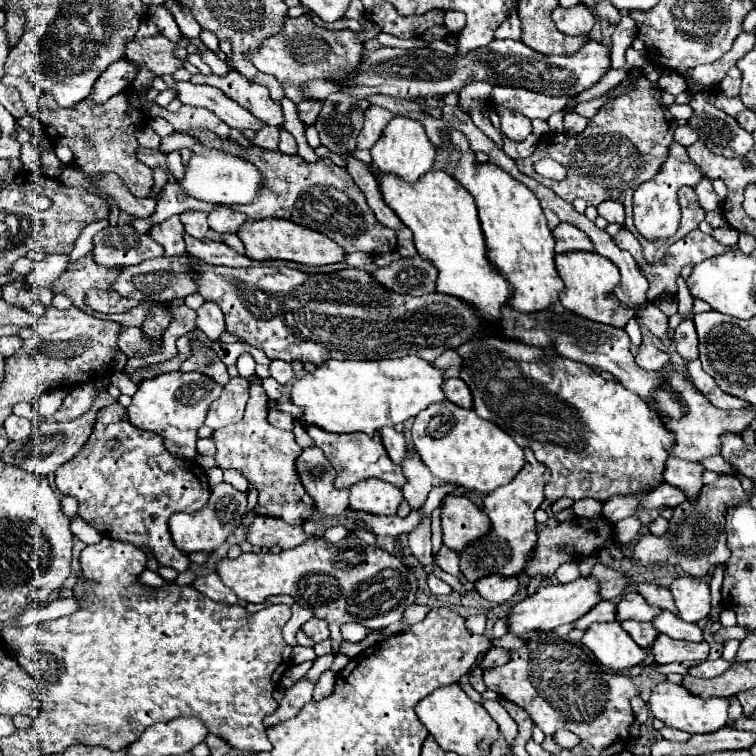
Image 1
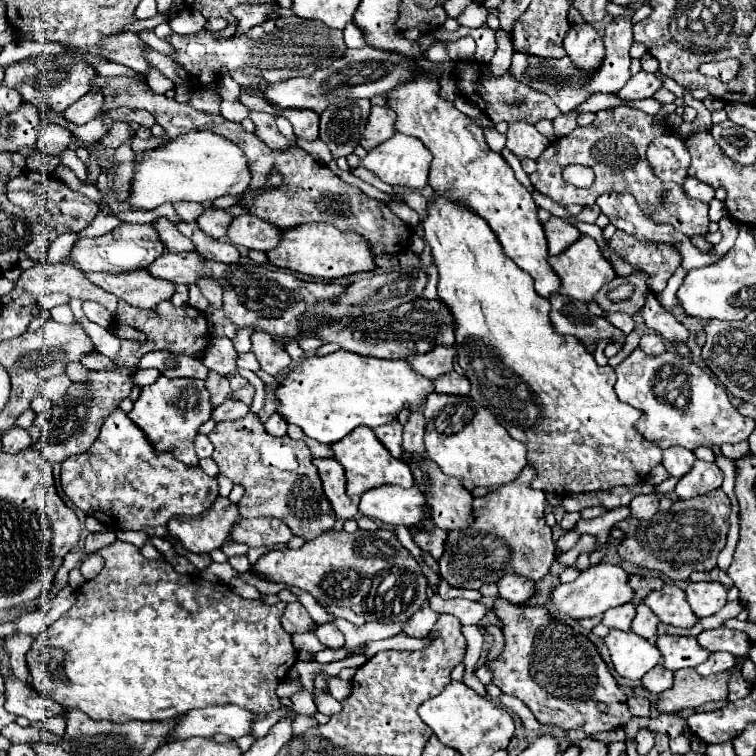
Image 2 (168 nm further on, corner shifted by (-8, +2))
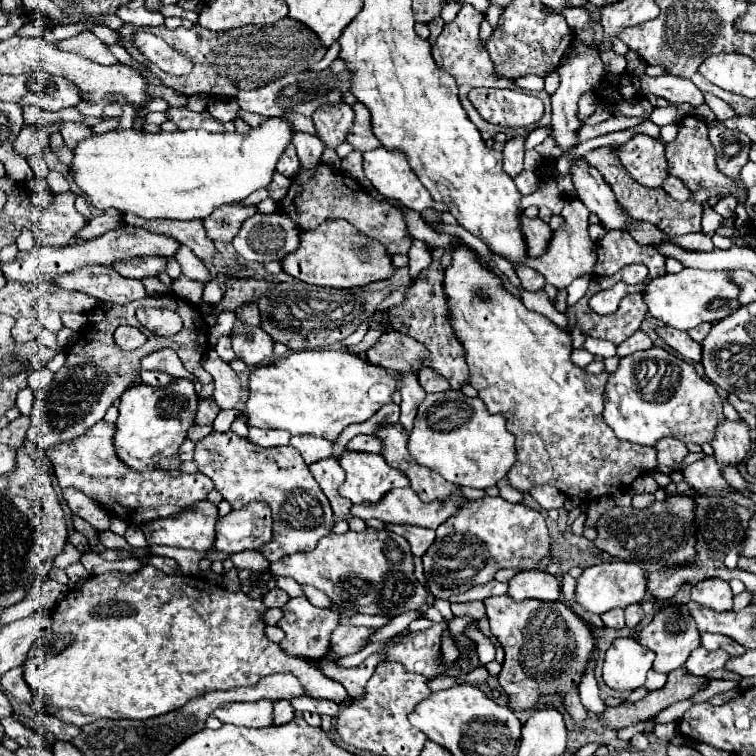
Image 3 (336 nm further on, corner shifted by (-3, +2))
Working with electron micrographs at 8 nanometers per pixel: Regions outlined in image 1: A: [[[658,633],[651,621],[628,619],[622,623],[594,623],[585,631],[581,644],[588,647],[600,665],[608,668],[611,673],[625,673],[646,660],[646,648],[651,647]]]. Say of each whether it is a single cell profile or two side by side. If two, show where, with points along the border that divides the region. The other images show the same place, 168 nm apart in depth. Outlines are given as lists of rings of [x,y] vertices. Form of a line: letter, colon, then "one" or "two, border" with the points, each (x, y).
A: two, border (621, 623), (621, 627), (645, 649)

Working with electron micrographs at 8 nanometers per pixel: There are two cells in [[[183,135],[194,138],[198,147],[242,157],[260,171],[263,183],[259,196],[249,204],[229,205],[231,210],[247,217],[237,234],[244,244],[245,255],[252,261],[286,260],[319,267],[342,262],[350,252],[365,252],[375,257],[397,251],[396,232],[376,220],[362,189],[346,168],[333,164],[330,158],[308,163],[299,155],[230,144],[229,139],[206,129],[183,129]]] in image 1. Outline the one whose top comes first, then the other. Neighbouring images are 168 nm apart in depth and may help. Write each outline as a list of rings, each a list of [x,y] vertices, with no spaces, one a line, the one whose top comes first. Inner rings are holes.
[[[183,129],[183,135],[194,138],[198,147],[221,150],[233,156],[242,157],[247,162],[256,165],[256,169],[260,171],[263,183],[260,187],[259,196],[252,199],[252,202],[249,204],[230,204],[229,208],[234,212],[246,215],[249,220],[263,220],[265,218],[290,220],[290,222],[325,234],[343,248],[346,253],[365,252],[375,257],[375,255],[397,251],[396,232],[383,226],[380,224],[380,221],[376,220],[373,210],[369,208],[364,193],[362,193],[362,189],[354,183],[352,176],[350,176],[346,168],[340,168],[333,164],[330,158],[322,157],[315,163],[308,163],[299,155],[288,155],[279,151],[263,150],[263,148],[256,146],[253,148],[244,148],[240,144],[230,144],[229,139],[221,138],[216,132],[206,129]]]
[[[278,218],[263,220],[247,219],[240,232],[237,233],[245,247],[245,255],[254,260],[280,260],[295,262],[304,266],[324,266],[344,261],[346,251],[334,240],[317,230],[310,230],[300,224]]]

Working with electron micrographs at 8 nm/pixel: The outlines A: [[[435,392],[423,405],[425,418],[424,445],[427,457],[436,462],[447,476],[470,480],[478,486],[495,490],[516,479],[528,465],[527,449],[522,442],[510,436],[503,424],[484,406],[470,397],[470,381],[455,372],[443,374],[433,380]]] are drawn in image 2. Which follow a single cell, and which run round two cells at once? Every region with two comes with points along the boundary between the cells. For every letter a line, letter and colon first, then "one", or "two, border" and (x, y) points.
A: two, border (435, 392), (452, 394), (468, 395)

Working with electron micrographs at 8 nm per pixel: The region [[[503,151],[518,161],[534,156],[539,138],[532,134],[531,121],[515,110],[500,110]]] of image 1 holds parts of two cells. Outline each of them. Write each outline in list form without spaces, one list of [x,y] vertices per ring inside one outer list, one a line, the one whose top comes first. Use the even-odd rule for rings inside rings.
[[[500,110],[498,115],[501,119],[500,130],[503,137],[512,142],[524,142],[532,133],[531,121],[515,110]]]
[[[532,133],[527,136],[524,142],[512,142],[512,140],[503,137],[503,151],[512,160],[527,159],[534,156],[538,141],[540,141],[539,138],[536,138]]]

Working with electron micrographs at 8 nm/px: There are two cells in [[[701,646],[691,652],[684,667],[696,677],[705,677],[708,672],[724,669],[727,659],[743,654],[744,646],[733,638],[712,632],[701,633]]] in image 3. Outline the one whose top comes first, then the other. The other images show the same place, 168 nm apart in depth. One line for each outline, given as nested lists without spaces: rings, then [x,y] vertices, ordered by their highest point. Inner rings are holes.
[[[712,632],[701,633],[701,644],[706,650],[725,650],[729,657],[740,656],[744,651],[744,646],[739,645],[733,638]]]
[[[703,645],[691,652],[684,667],[696,677],[705,677],[708,672],[724,669],[729,653],[725,650],[706,650]]]

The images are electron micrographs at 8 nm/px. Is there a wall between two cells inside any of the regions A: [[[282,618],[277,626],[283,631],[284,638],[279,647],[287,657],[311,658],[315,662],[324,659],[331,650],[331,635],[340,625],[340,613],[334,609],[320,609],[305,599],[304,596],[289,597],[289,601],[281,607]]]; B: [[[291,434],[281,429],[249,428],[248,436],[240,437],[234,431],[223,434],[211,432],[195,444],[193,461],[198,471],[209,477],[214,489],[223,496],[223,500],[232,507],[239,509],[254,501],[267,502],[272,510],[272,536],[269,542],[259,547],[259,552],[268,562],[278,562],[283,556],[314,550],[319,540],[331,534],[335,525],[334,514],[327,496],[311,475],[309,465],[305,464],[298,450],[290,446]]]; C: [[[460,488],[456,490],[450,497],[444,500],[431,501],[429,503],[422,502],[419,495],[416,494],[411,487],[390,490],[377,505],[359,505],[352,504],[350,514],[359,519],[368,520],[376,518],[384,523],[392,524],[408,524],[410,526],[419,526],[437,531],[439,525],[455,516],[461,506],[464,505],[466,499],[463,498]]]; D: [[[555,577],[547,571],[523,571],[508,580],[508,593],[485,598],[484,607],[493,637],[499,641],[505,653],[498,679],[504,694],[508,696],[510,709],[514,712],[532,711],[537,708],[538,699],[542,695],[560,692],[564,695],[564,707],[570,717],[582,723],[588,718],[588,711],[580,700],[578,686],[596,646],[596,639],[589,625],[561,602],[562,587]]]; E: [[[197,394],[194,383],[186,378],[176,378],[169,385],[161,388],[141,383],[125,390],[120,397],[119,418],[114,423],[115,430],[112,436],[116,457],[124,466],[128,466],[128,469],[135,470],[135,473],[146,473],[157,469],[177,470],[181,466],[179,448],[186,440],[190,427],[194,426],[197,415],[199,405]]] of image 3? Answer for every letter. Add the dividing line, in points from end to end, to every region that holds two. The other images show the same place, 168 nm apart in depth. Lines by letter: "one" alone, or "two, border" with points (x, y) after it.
A: one
B: two, border (245, 437), (260, 448), (289, 445)
C: one
D: two, border (508, 592), (517, 600), (533, 598), (557, 600), (560, 602)
E: one

